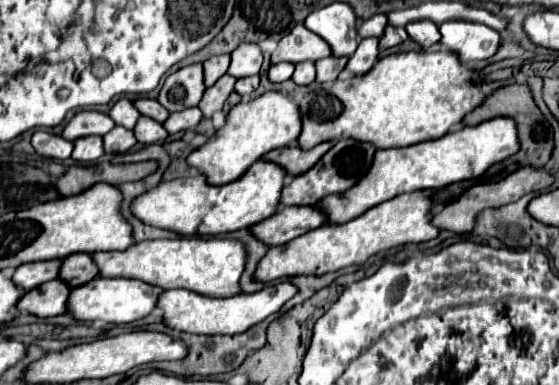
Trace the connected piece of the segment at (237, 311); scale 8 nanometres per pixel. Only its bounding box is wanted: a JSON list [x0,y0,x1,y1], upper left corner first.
[156,281,296,335]

